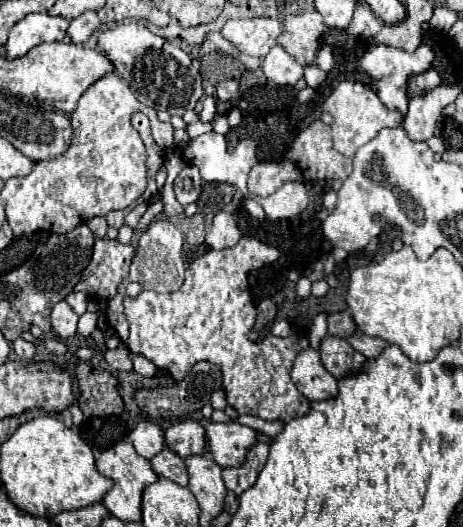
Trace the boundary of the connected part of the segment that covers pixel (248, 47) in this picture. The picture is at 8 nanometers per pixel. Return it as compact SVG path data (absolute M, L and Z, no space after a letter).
M275 18L227 20L221 36L229 40L241 54L263 58L281 34L281 22Z

